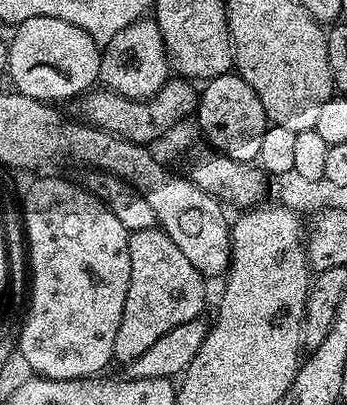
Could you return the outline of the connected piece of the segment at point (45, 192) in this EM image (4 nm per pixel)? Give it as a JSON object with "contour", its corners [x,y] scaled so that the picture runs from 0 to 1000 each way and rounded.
{"contour":[[[118,440],[110,449],[95,449],[84,459],[84,472],[72,479],[72,519],[66,516],[66,556],[72,560],[72,593],[78,600],[78,667],[89,679],[89,696],[95,686],[95,719],[84,726],[84,778],[72,785],[72,798],[63,793],[55,805],[55,884],[75,894],[86,904],[98,926],[144,933],[147,938],[205,938],[207,933],[262,933],[294,921],[291,914],[311,894],[329,891],[326,862],[331,859],[331,820],[343,820],[343,790],[354,780],[354,751],[366,741],[366,701],[378,691],[378,622],[372,620],[372,583],[375,570],[366,563],[354,563],[354,553],[343,553],[343,533],[331,533],[331,523],[320,523],[320,514],[300,509],[265,474],[248,469],[242,457],[225,454],[222,459],[210,449],[196,449],[187,440]]]}

